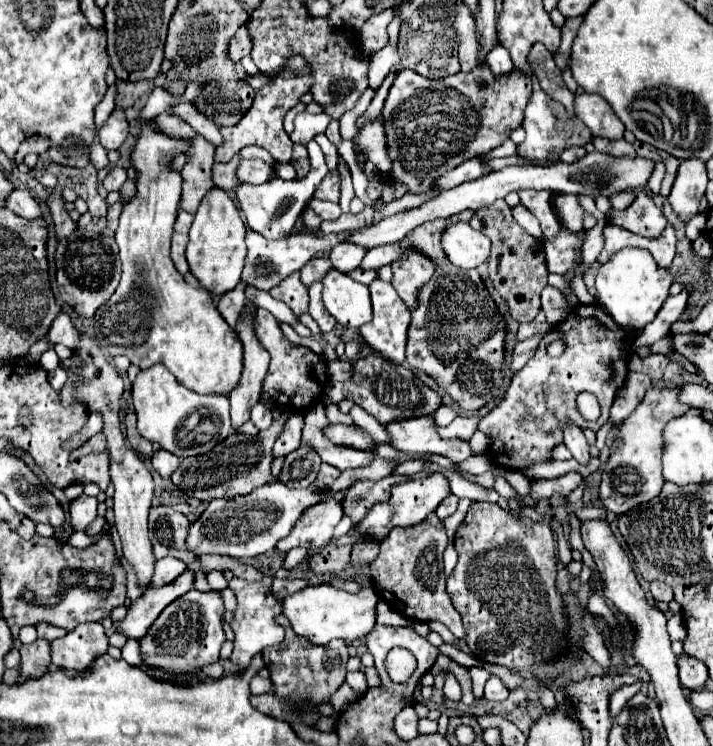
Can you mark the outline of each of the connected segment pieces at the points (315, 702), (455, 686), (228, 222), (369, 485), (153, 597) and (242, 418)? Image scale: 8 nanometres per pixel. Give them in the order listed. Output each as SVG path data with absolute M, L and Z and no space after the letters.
M280 614L276 616L276 622L286 630L286 638L280 646L272 646L264 650L264 664L270 670L270 680L274 684L274 692L260 694L252 698L252 706L264 714L270 714L284 722L302 722L306 726L316 726L320 712L320 704L328 704L330 696L344 684L346 676L346 662L348 662L348 650L344 640L332 640L324 646L308 644L306 640L300 640L288 624L288 620Z
M448 672L448 674L446 674L444 696L446 696L448 700L454 700L454 702L458 702L458 700L460 700L460 684L458 684L458 680L452 676L452 672Z
M218 186L210 188L194 216L194 222L190 228L190 242L186 248L186 258L190 264L190 272L200 280L204 288L214 292L216 296L236 288L236 284L240 282L244 256L246 256L244 234L246 234L246 226L232 198Z
M386 476L378 482L370 482L370 480L356 482L352 488L346 490L346 496L342 500L344 514L352 518L352 524L358 524L372 506L388 500L394 484L406 482L406 480L408 480L406 476Z
M186 570L182 572L172 584L162 586L162 588L150 588L148 596L144 596L144 600L134 600L126 618L120 622L118 630L122 630L128 638L140 640L140 636L144 636L148 632L148 628L152 626L152 622L160 616L160 612L174 602L176 598L184 596L188 590L194 588L194 572Z
M254 308L246 314L246 320L236 326L236 332L244 344L244 372L238 386L228 396L234 430L250 420L250 408L260 400L262 380L268 372L268 352L260 346L252 332L252 312Z

